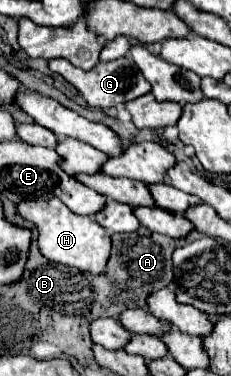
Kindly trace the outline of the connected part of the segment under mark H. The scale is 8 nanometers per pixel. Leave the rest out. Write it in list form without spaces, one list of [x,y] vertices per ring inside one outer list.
[[[25,201],[17,207],[17,213],[39,229],[39,249],[49,261],[57,261],[69,267],[75,267],[85,273],[105,273],[107,261],[111,257],[111,237],[109,233],[93,219],[93,217],[81,217],[67,209],[61,201]]]

